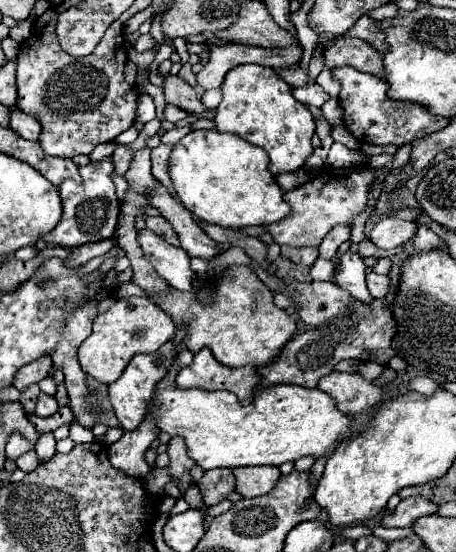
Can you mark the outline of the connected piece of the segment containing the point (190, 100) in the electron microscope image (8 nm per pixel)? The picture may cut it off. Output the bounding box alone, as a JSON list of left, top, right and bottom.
[165,75,207,117]

